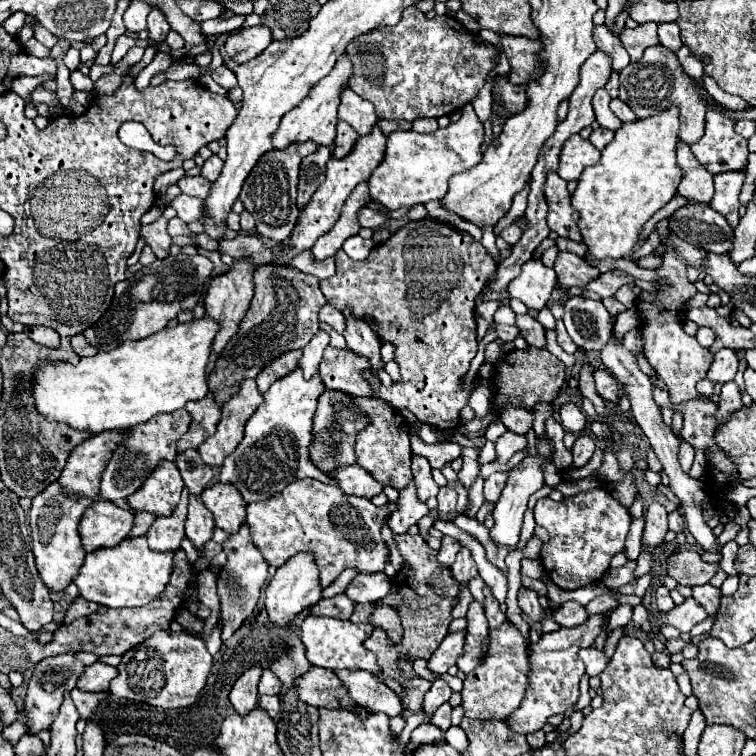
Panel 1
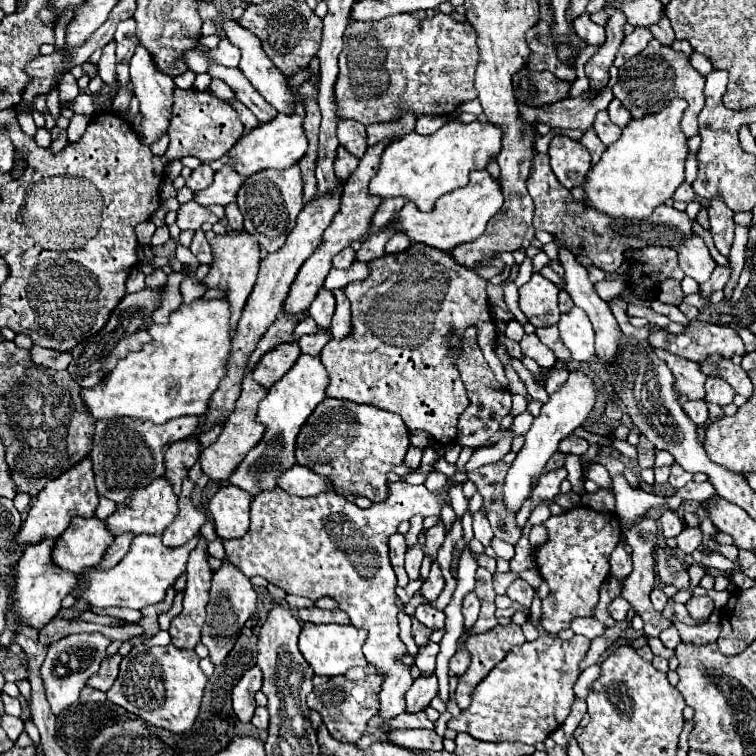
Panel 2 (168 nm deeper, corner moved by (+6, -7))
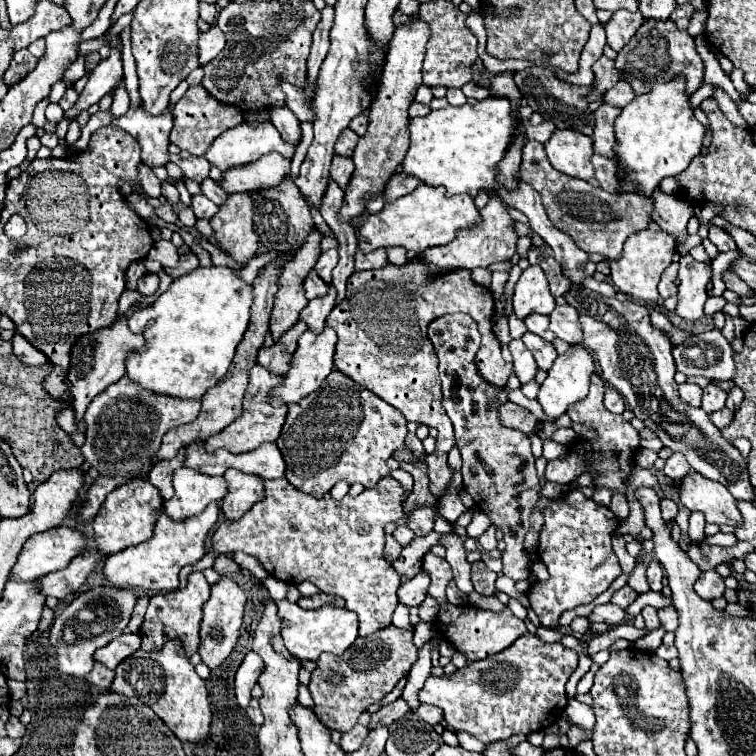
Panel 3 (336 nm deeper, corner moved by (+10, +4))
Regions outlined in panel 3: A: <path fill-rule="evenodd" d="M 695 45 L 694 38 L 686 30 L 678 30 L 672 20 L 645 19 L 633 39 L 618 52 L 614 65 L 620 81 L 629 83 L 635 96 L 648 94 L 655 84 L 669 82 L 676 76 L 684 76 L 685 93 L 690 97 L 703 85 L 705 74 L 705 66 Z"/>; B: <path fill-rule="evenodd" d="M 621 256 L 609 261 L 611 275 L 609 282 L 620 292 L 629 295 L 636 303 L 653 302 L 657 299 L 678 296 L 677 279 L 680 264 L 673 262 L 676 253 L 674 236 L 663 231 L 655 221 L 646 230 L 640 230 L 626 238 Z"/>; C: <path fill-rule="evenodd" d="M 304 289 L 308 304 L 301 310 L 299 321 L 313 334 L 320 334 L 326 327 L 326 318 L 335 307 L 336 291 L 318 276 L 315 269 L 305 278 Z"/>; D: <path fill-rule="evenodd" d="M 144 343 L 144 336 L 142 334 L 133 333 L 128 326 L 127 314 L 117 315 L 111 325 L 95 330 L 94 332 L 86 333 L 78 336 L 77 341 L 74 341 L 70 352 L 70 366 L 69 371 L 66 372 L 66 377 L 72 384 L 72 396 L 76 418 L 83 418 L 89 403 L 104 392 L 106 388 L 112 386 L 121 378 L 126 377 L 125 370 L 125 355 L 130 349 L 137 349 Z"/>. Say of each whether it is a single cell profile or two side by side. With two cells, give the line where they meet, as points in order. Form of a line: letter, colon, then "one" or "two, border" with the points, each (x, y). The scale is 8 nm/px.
A: one
B: two, border (673, 262), (662, 272), (659, 278), (657, 291), (660, 295)
C: two, border (331, 288), (323, 295), (308, 301)
D: one

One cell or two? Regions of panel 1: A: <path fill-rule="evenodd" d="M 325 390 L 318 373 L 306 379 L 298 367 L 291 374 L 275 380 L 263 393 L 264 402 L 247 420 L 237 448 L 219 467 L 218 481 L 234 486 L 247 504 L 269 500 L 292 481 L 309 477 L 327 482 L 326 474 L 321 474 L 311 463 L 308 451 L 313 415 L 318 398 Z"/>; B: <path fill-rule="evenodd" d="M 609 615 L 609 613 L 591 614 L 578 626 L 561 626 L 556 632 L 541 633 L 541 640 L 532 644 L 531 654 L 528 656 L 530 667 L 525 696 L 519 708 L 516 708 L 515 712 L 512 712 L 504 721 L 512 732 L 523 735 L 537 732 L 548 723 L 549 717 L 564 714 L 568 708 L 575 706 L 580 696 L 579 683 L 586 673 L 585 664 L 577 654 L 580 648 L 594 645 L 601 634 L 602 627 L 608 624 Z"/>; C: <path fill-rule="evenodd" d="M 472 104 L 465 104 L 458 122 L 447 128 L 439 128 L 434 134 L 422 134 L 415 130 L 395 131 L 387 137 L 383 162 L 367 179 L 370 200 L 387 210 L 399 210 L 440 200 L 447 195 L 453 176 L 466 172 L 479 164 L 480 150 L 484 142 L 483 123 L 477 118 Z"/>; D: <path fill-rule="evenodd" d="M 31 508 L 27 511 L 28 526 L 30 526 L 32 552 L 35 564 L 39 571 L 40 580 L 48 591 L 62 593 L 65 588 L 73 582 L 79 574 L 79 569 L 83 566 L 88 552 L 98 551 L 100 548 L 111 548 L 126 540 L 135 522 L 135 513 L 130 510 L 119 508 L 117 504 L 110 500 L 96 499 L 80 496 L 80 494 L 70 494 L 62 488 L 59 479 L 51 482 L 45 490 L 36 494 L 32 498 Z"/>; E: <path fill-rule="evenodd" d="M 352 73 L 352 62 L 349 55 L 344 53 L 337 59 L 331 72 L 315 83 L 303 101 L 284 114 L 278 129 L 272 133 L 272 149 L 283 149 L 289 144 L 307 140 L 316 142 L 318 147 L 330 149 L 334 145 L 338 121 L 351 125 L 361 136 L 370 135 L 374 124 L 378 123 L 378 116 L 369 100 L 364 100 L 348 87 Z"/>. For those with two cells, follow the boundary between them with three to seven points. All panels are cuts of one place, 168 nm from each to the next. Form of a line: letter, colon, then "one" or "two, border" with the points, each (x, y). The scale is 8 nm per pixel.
A: one
B: one
C: one
D: two, border (94, 501), (82, 513), (78, 523), (81, 546), (87, 552)
E: two, border (348, 87), (339, 96), (337, 108), (339, 120)

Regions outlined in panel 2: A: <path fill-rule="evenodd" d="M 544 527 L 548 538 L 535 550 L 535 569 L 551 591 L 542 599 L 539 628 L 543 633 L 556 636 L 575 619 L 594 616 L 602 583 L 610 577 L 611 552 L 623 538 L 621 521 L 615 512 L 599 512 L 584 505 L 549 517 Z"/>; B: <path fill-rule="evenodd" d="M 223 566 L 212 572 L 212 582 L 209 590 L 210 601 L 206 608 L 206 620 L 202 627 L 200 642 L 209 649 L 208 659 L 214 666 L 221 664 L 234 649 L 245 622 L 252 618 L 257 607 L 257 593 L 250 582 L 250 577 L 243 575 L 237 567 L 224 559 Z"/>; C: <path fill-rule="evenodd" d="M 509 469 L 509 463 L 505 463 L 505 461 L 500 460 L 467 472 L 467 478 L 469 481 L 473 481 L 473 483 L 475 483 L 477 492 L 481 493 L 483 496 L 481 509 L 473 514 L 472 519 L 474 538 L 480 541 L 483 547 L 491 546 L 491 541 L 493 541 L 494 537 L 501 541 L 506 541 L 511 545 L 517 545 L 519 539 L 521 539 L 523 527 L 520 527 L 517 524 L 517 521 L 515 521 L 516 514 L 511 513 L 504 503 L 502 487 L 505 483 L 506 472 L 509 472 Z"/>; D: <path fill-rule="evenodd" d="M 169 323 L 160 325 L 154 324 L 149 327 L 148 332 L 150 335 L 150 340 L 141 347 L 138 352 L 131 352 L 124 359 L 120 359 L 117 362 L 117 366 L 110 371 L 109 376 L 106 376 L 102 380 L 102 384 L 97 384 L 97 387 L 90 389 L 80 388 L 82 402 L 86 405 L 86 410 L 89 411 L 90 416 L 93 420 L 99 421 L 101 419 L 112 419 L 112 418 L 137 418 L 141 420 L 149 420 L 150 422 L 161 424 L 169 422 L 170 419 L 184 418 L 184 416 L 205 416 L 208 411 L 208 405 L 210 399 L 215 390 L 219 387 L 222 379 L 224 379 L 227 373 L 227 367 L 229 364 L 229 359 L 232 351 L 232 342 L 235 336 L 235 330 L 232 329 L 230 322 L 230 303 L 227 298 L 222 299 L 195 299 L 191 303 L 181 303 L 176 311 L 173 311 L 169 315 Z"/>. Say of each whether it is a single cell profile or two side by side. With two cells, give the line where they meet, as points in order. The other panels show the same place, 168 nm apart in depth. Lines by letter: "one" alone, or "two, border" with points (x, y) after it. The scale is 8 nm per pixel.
A: one
B: one
C: two, border (480, 509), (488, 521), (494, 536)
D: one

